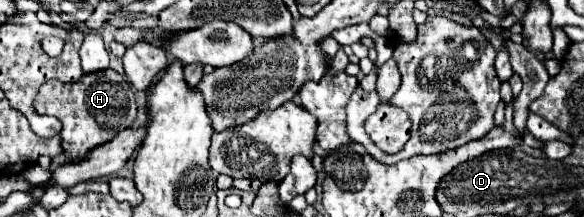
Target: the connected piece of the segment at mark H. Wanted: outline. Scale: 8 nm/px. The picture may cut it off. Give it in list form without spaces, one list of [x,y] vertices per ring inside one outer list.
[[[114,69],[86,73],[76,83],[48,81],[40,87],[34,99],[34,109],[40,115],[52,115],[62,121],[62,147],[70,159],[82,159],[90,149],[110,141],[118,131],[130,127],[136,119],[132,85]]]

